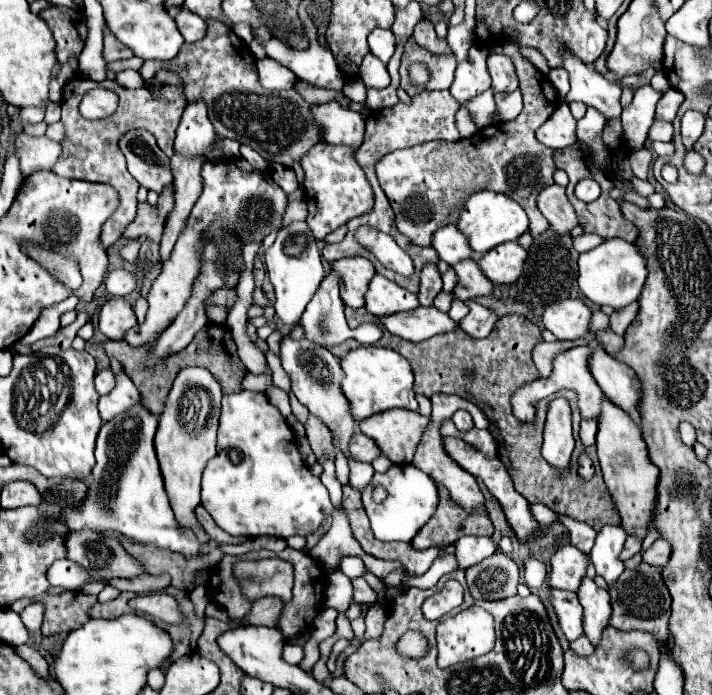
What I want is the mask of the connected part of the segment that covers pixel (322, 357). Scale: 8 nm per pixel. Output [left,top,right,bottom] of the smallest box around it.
[279,334,357,454]

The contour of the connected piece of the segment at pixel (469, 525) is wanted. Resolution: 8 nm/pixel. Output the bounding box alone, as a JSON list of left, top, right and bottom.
[413,488,493,550]

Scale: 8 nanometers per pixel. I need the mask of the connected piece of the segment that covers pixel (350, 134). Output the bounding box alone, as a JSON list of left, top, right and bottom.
[313,102,365,150]

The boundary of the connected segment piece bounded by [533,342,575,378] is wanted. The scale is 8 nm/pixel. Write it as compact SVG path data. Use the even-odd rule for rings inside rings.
M539 342L533 348L533 362L537 366L539 378L549 378L551 374L551 360L563 350L573 348L575 342Z

